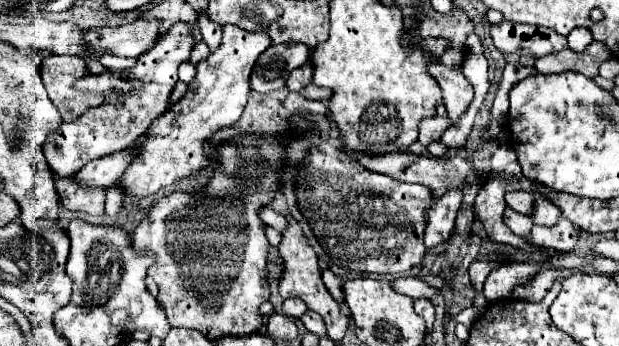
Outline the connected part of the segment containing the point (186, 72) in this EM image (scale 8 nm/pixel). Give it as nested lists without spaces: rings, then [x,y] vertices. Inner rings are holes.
[[[184,62],[184,64],[180,64],[180,68],[178,68],[178,76],[180,76],[180,80],[182,82],[192,82],[194,80],[194,76],[196,76],[196,64],[192,64],[192,62]]]

